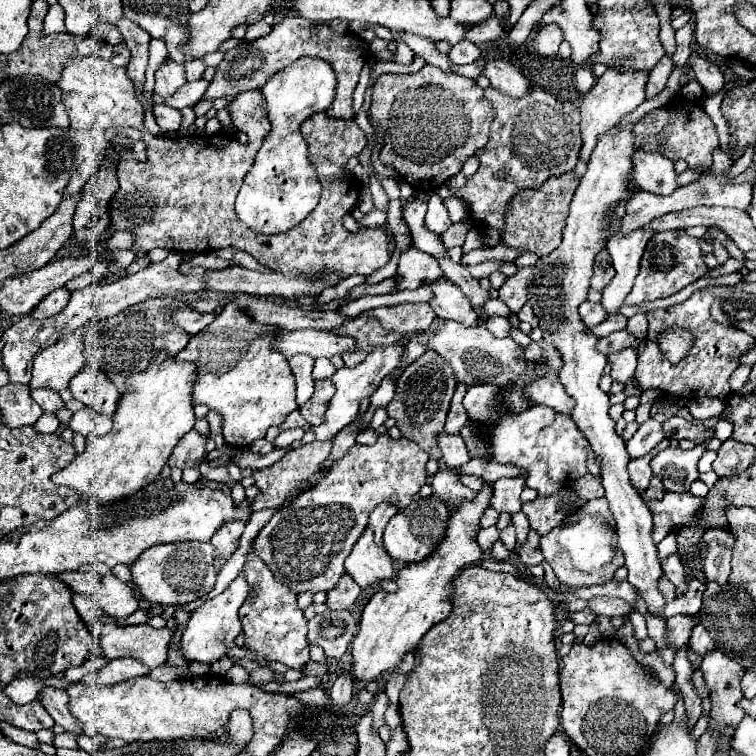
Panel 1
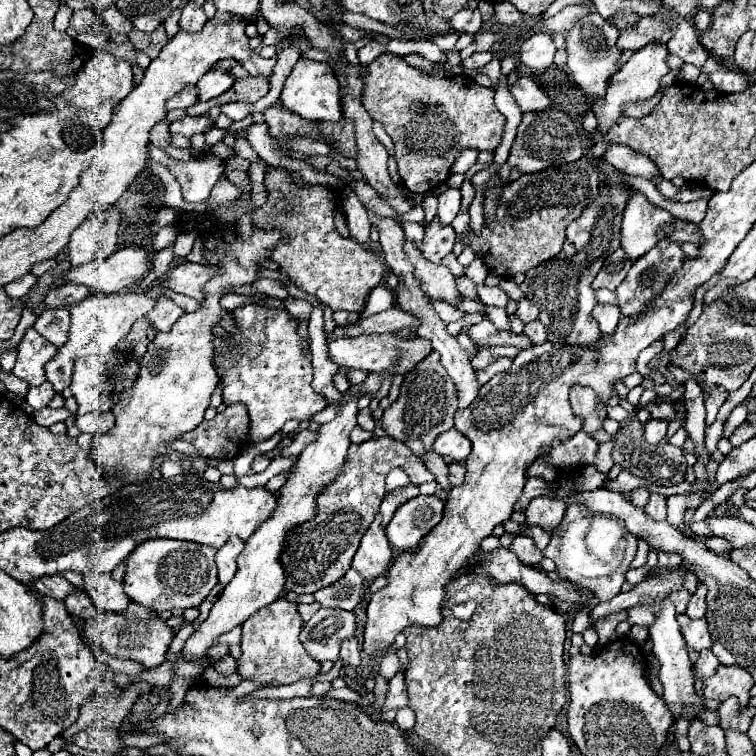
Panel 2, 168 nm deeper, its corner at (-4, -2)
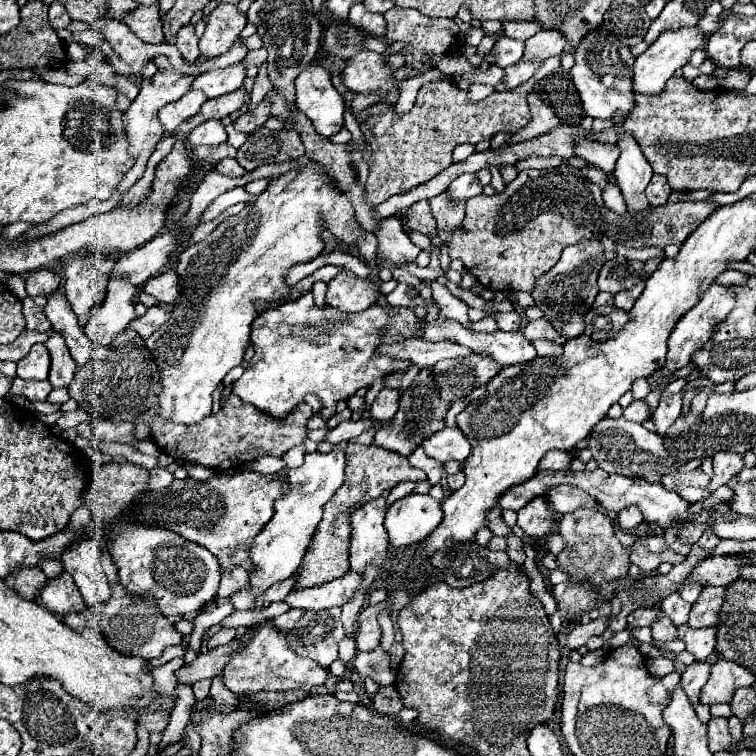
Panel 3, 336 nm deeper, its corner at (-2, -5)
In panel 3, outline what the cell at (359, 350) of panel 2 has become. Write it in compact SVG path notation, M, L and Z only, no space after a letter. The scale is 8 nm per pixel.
M408 339L408 341L400 341L394 345L382 345L382 349L378 349L378 353L388 353L392 357L398 359L410 359L410 363L416 363L418 367L432 367L436 365L440 359L454 359L454 357L468 357L474 351L466 349L458 343L452 341L426 341L426 339Z

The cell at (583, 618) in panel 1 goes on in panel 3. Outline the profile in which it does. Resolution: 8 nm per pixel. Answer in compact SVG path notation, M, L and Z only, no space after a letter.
M660 607L654 609L636 609L628 615L628 627L650 627L652 621L658 619L660 615Z

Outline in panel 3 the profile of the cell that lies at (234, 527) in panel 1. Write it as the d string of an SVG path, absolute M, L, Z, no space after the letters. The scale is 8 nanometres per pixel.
M234 567L230 571L222 571L222 581L220 581L218 597L232 597L236 591L246 589L246 585L250 585L246 569Z

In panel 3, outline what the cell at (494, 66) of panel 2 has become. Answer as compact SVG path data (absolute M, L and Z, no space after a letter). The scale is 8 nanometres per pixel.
M500 37L494 45L496 53L496 63L500 67L508 67L508 65L514 65L520 61L520 55L524 53L524 41L514 41L510 37Z

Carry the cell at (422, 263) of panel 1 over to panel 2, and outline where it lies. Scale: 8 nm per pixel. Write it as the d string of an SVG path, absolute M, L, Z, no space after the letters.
M432 220L432 226L426 228L420 252L426 260L440 264L442 258L452 252L454 238L456 238L456 232L452 226L440 226L440 222Z

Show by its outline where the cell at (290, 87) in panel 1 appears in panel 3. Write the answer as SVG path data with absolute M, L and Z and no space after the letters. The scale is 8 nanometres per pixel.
M312 61L296 79L296 107L324 137L332 137L342 129L344 99L334 89L328 69L318 61Z

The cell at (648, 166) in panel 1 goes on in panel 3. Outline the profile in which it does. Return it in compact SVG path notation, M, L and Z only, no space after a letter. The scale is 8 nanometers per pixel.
M576 137L574 141L574 155L588 161L588 165L594 165L606 173L614 171L614 163L618 159L618 147L606 145L590 137Z

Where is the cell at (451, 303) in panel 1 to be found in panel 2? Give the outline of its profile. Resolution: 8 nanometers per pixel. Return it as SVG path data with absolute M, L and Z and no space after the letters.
M406 240L404 250L408 250L408 258L416 270L416 278L420 278L420 288L434 300L442 300L450 306L460 304L460 292L456 290L456 278L446 266L432 266L432 262L420 258L418 248L412 240Z

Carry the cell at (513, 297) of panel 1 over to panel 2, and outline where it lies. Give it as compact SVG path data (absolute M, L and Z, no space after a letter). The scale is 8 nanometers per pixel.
M526 298L518 300L518 310L516 310L516 316L522 320L522 322L532 322L538 318L538 308L532 306Z

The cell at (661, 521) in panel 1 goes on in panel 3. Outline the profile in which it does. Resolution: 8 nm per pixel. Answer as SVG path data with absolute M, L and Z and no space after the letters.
M718 453L714 459L714 477L708 485L710 491L726 485L734 475L738 475L744 469L744 455L734 455L734 453Z

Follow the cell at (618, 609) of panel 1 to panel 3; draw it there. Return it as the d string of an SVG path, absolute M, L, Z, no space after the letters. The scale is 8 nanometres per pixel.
M662 613L662 615L660 615L660 619L652 625L652 635L654 635L654 639L656 639L656 641L662 641L662 643L678 639L678 631L676 631L674 623L672 623L672 621L670 621L670 617L666 617L664 613Z

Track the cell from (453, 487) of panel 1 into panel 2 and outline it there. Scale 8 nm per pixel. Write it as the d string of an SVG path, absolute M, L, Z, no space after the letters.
M432 452L432 454L422 456L422 460L426 462L428 470L436 476L438 486L440 486L444 492L450 492L450 490L452 490L452 484L450 484L450 480L448 480L448 464L444 462L444 458L442 458L440 454Z

